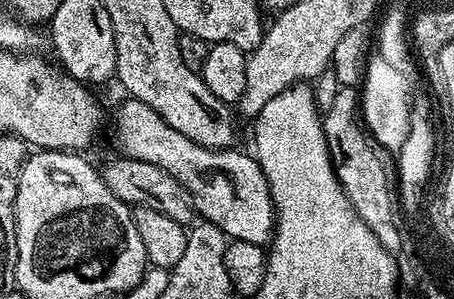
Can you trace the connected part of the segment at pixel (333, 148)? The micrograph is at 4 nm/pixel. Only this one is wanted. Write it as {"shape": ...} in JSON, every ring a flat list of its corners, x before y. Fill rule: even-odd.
{"shape":[[341,86,335,91,332,103,322,114,324,135,328,145,328,155,336,178,342,184,346,196,356,207,361,218,378,236,382,248,393,252,401,249,402,235,396,227,398,206,394,201,394,186,388,183,388,170,380,159,381,151,374,145,373,139,366,133,358,117,358,90,354,86],[392,198,393,202,392,203]]}

